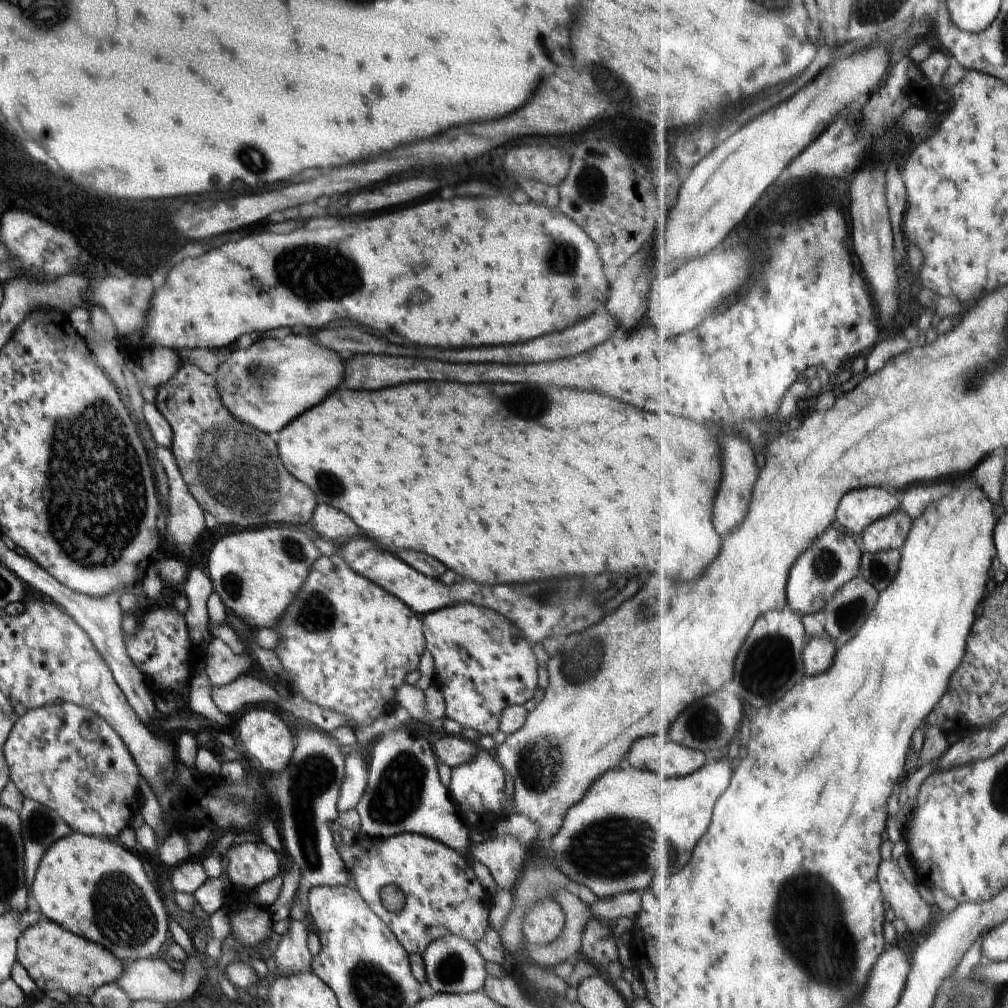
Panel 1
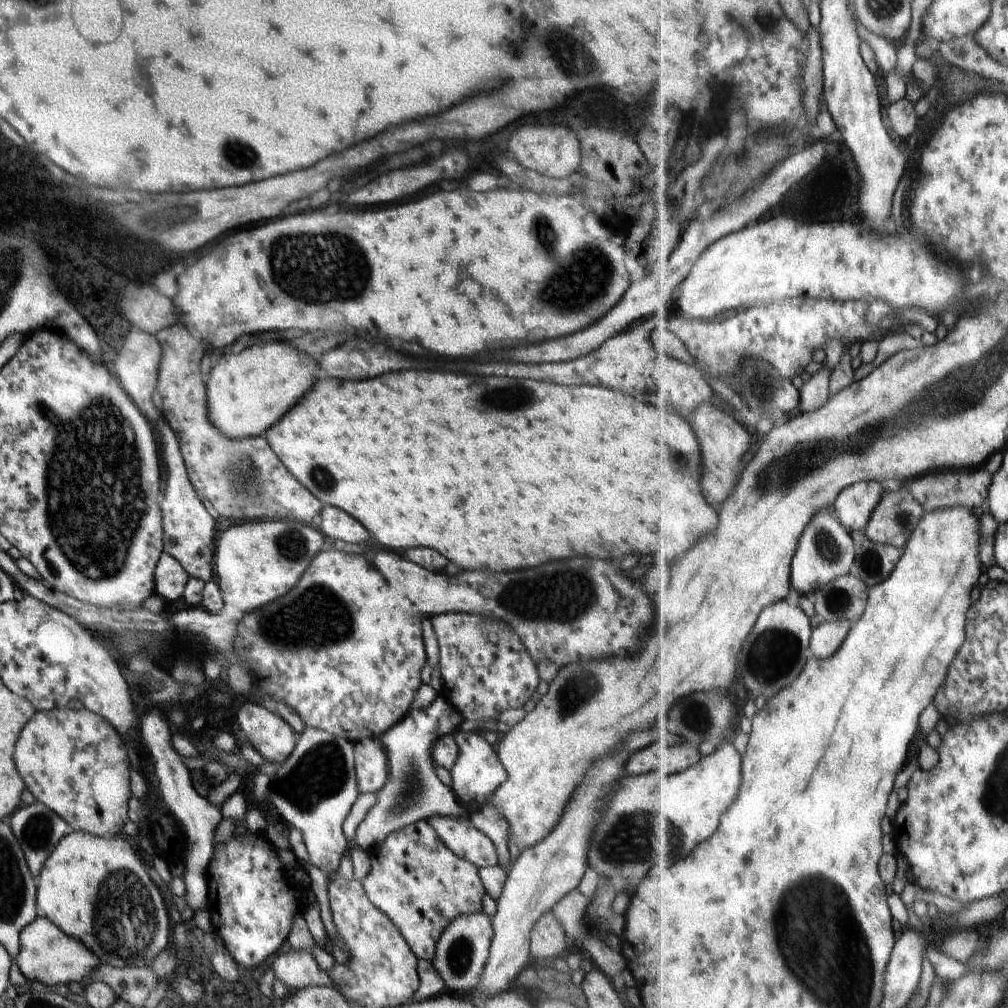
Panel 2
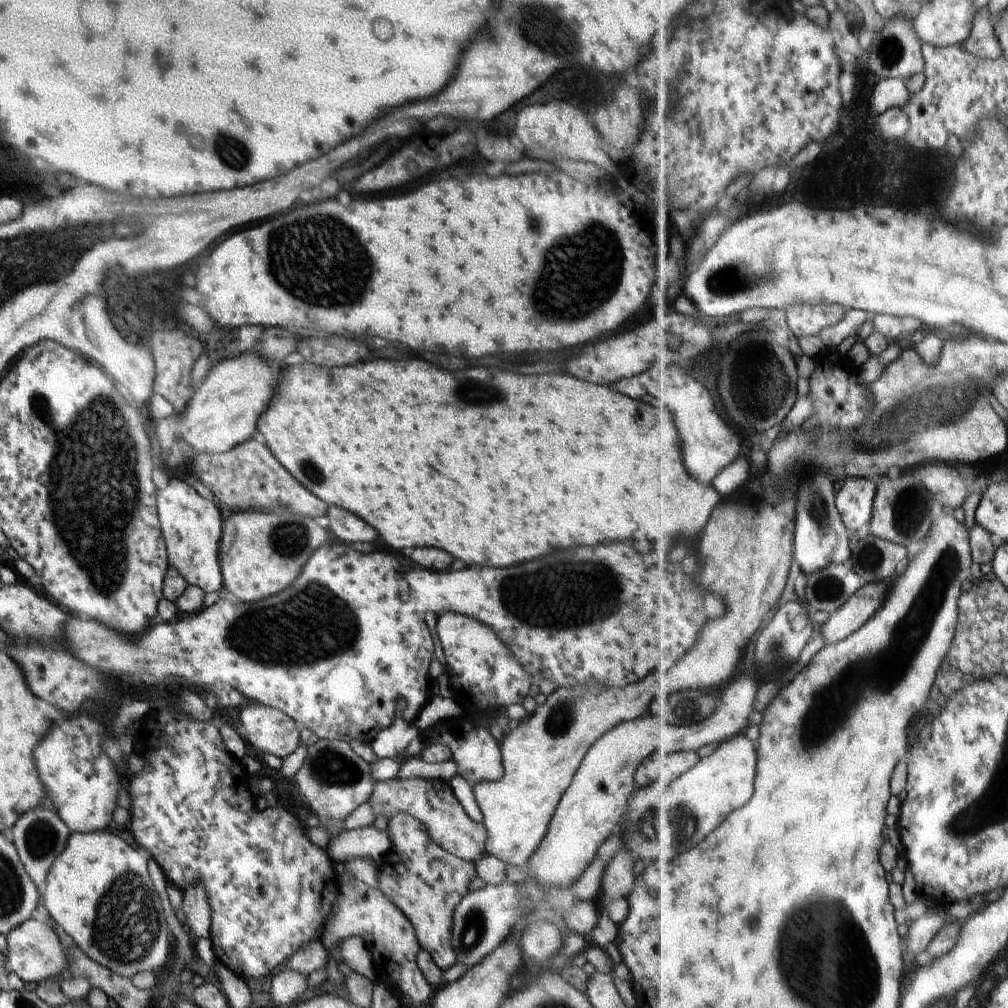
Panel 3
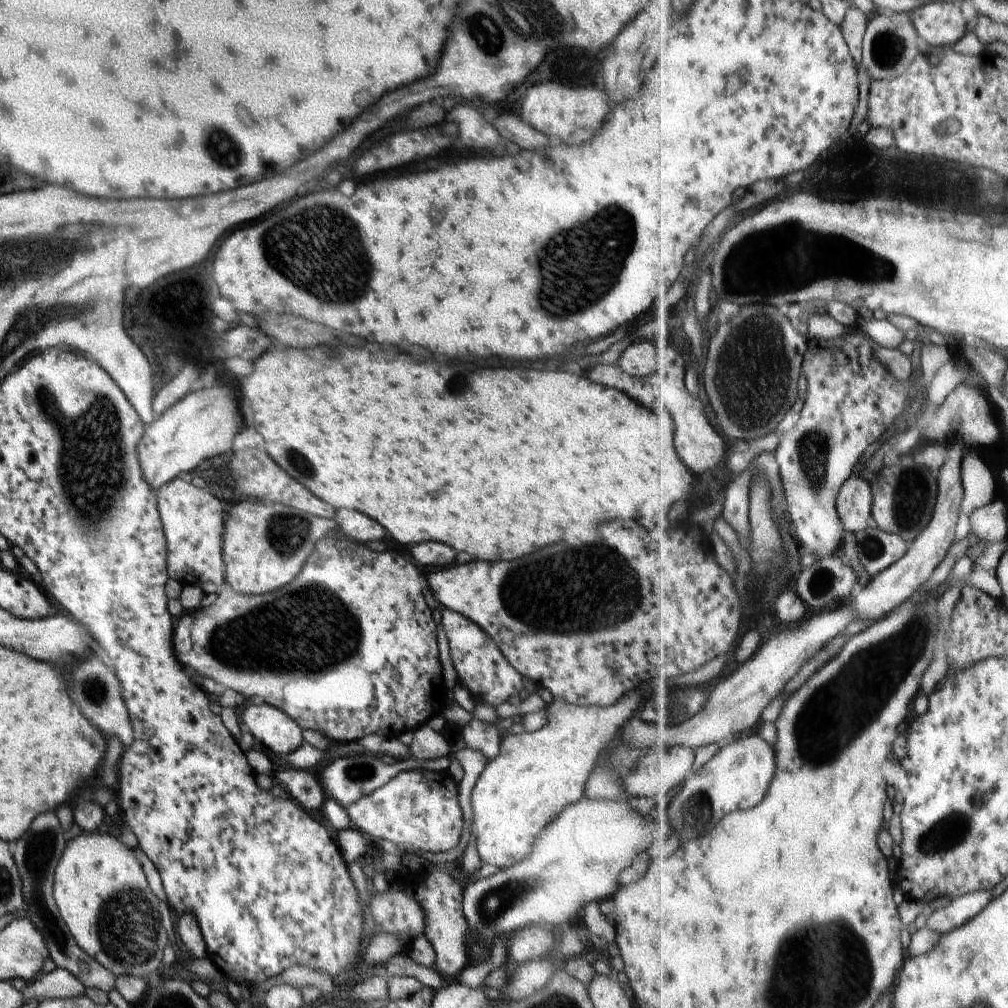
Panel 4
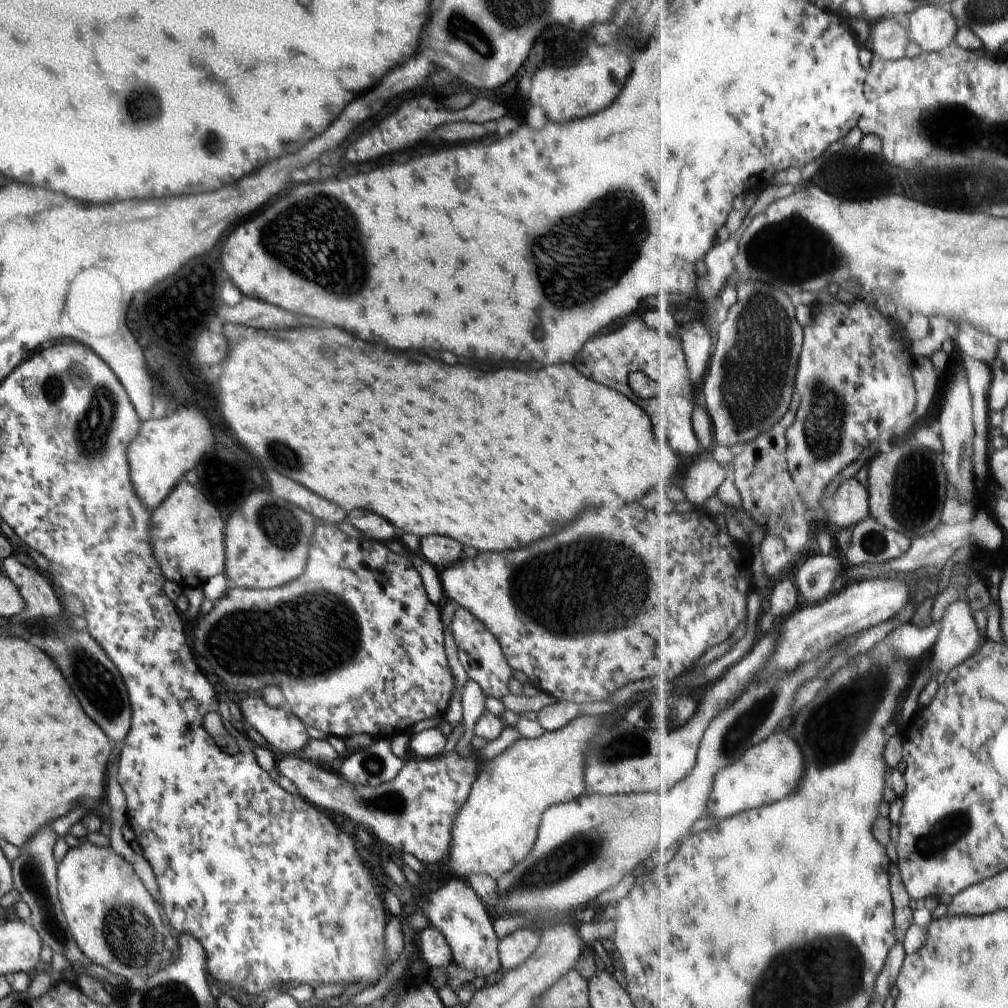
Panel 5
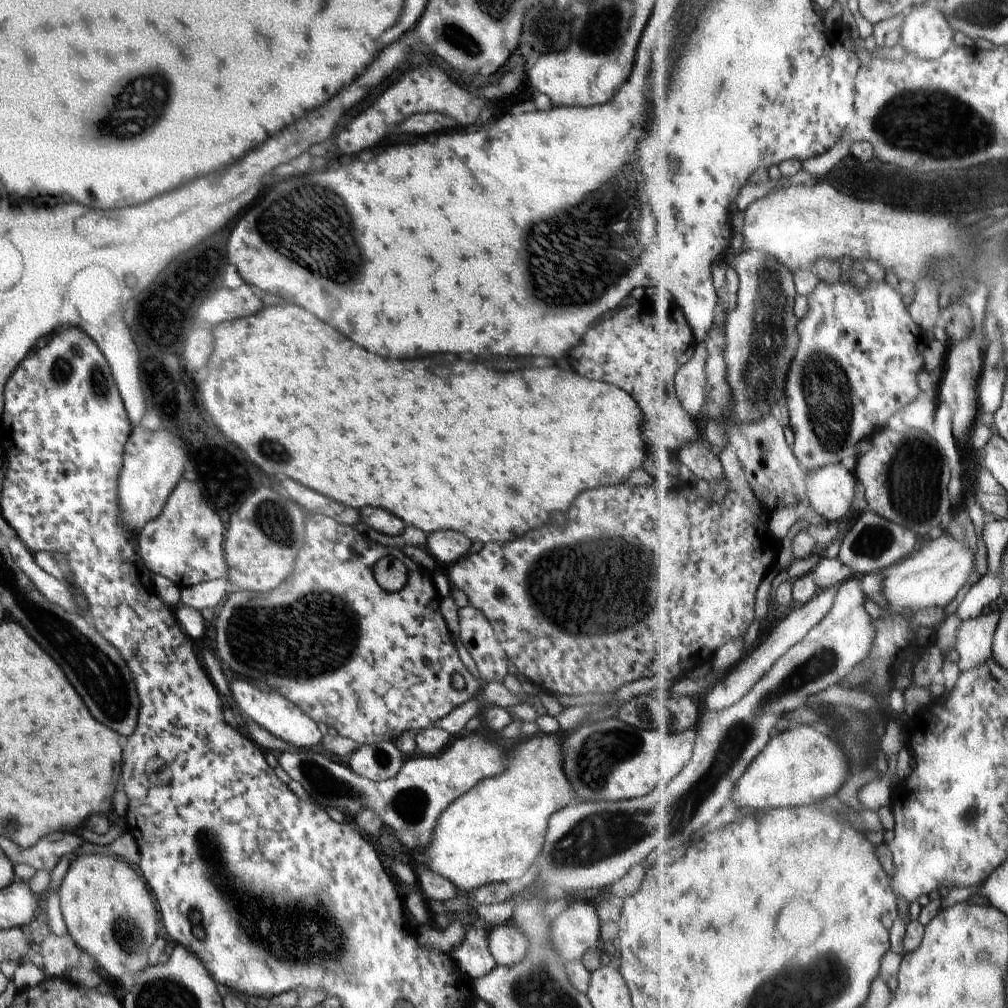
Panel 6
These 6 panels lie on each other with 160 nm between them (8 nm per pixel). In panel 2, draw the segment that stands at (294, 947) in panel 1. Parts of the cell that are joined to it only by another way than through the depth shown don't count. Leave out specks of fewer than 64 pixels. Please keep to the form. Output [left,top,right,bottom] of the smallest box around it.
[272,949,334,991]

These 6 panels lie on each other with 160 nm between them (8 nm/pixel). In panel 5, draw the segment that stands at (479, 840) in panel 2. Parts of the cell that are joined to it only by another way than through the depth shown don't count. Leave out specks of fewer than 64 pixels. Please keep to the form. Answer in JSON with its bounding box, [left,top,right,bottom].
[276,750,478,864]

